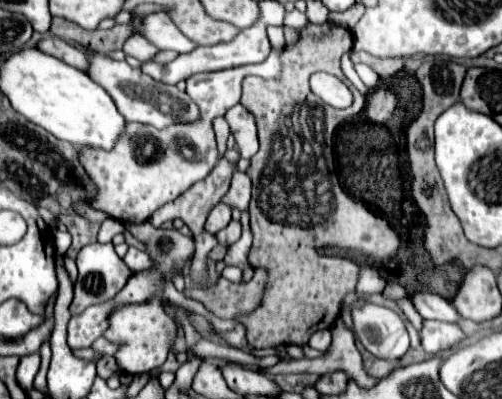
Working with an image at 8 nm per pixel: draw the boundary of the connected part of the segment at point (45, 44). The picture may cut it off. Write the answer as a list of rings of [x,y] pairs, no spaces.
[[[45,37],[45,39],[41,39],[37,43],[37,49],[47,53],[47,55],[53,55],[53,57],[57,57],[57,59],[61,59],[61,61],[65,61],[65,63],[81,69],[81,71],[87,69],[89,61],[85,57],[85,51],[79,49],[79,47],[73,47],[73,45],[65,43],[65,41],[61,41],[59,37]]]

